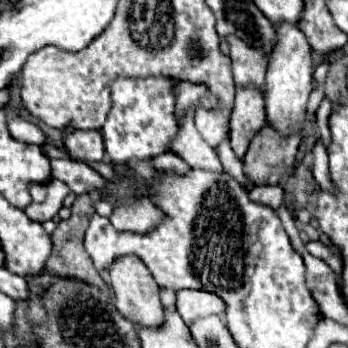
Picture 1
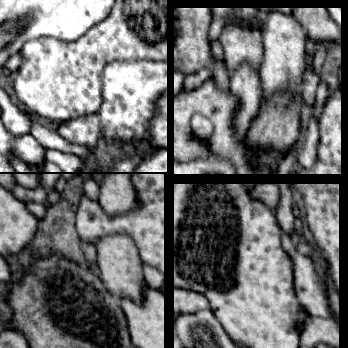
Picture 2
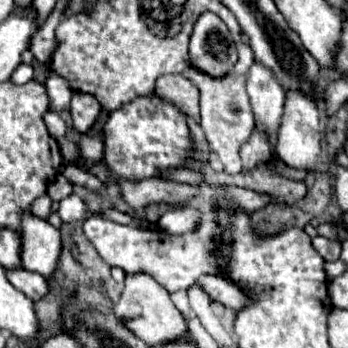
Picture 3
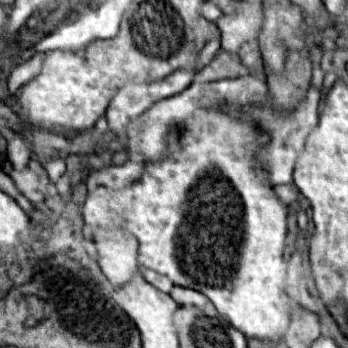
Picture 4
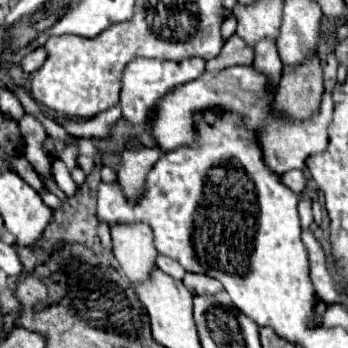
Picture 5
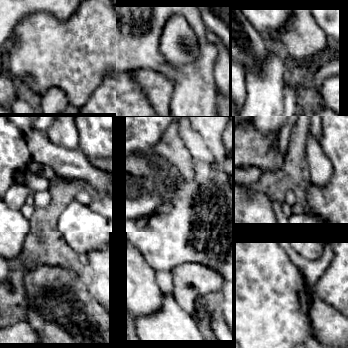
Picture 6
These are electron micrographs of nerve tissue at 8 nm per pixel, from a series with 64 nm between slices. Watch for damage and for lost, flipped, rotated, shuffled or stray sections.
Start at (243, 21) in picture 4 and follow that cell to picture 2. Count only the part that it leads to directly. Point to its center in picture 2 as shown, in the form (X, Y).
(242, 44)

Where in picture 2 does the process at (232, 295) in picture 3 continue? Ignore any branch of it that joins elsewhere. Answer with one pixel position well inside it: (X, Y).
(182, 301)

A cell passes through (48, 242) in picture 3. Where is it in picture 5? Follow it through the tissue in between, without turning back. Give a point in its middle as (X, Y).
(26, 217)

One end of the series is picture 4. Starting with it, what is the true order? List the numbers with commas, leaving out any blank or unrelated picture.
4, 5, 2, 1, 6, 3

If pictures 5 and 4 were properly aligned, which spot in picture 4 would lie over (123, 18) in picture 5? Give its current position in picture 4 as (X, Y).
(108, 34)

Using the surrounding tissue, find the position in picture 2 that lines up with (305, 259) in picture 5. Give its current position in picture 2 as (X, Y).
(285, 272)

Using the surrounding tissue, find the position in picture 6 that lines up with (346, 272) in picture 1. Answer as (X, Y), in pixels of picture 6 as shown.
(329, 271)

